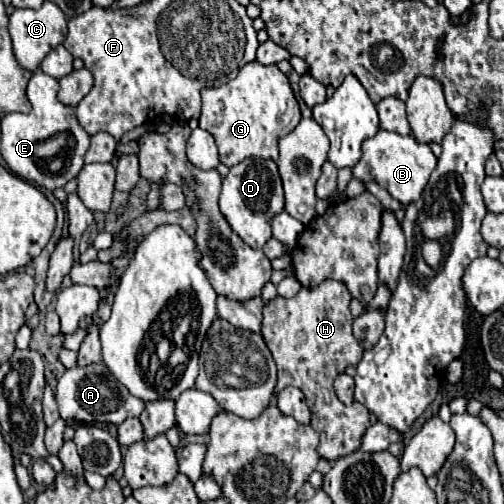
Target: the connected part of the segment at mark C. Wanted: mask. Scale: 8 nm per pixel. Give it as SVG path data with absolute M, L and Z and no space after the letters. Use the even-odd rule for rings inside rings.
M45 1L39 9L15 9L9 17L9 35L13 41L13 53L17 63L27 71L35 71L41 65L43 57L53 47L63 43L67 35L67 19L61 13L61 9L51 1Z

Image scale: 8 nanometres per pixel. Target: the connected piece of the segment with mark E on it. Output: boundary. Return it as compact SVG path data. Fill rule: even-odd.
M39 71L33 73L33 77L29 79L27 85L27 97L33 105L31 113L23 115L23 113L7 113L1 119L1 131L3 131L3 139L1 139L1 155L3 161L9 165L9 169L23 177L25 181L33 181L39 183L47 189L57 189L63 187L71 177L77 177L79 169L83 167L83 155L89 149L89 135L85 133L85 129L79 125L77 115L75 115L75 107L67 107L57 99L57 91L59 91L59 83L57 79L49 77L47 73ZM57 139L57 145L53 147L55 151L49 151L49 141ZM61 155L63 163L63 171L53 173L47 167L47 161Z

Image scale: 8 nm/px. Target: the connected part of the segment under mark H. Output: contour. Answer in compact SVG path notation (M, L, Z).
M325 279L317 289L299 291L291 299L277 297L263 307L261 335L277 363L277 383L291 383L303 391L311 409L311 427L321 435L317 453L327 461L335 461L361 449L365 425L371 425L369 411L363 405L347 407L333 391L333 379L343 373L347 365L359 363L363 353L359 341L351 333L351 299L345 283Z

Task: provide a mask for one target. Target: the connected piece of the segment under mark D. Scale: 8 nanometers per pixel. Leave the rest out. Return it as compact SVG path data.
M245 159L231 167L229 175L223 179L223 189L219 197L219 207L221 213L225 215L229 227L253 249L261 249L269 239L271 239L271 221L269 217L275 217L277 213L283 211L285 197L283 197L283 187L281 187L281 177L277 171L277 163L273 159Z

